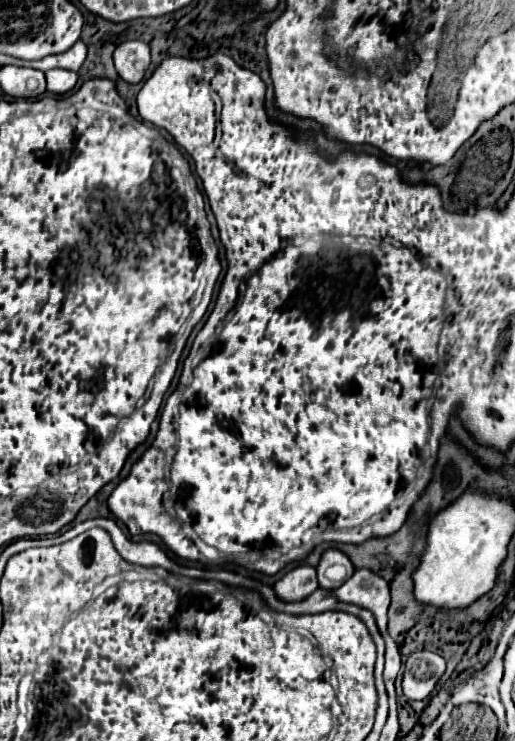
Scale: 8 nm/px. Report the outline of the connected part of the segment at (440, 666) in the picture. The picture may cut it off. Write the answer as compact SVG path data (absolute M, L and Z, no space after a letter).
M430 650L414 652L408 656L404 664L402 692L410 700L424 700L440 680L446 670L444 658Z

